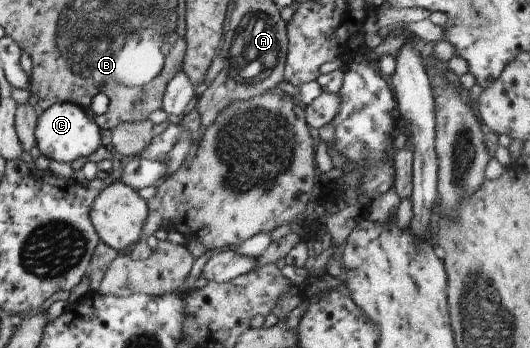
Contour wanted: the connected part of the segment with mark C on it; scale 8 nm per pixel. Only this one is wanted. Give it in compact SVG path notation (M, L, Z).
M53 103L49 108L36 118L34 128L35 144L40 154L45 156L49 161L57 161L60 163L70 163L79 156L89 156L99 146L99 128L93 120L94 115L89 111L78 107L73 103Z

